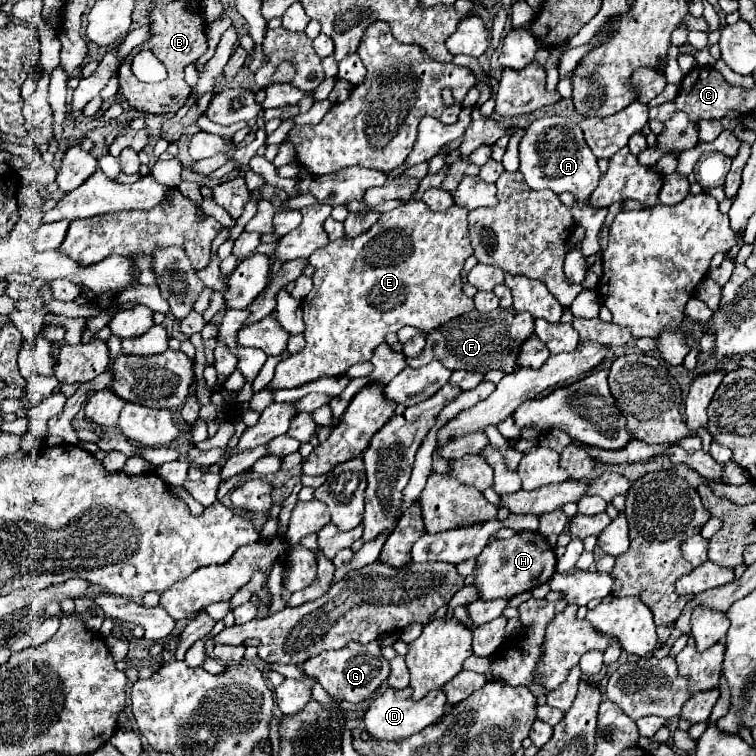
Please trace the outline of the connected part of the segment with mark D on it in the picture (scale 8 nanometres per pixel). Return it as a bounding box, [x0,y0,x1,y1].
[364,687,446,741]

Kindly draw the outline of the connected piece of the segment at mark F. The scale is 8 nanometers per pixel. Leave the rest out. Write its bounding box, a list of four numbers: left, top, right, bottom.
[406,307,534,373]

